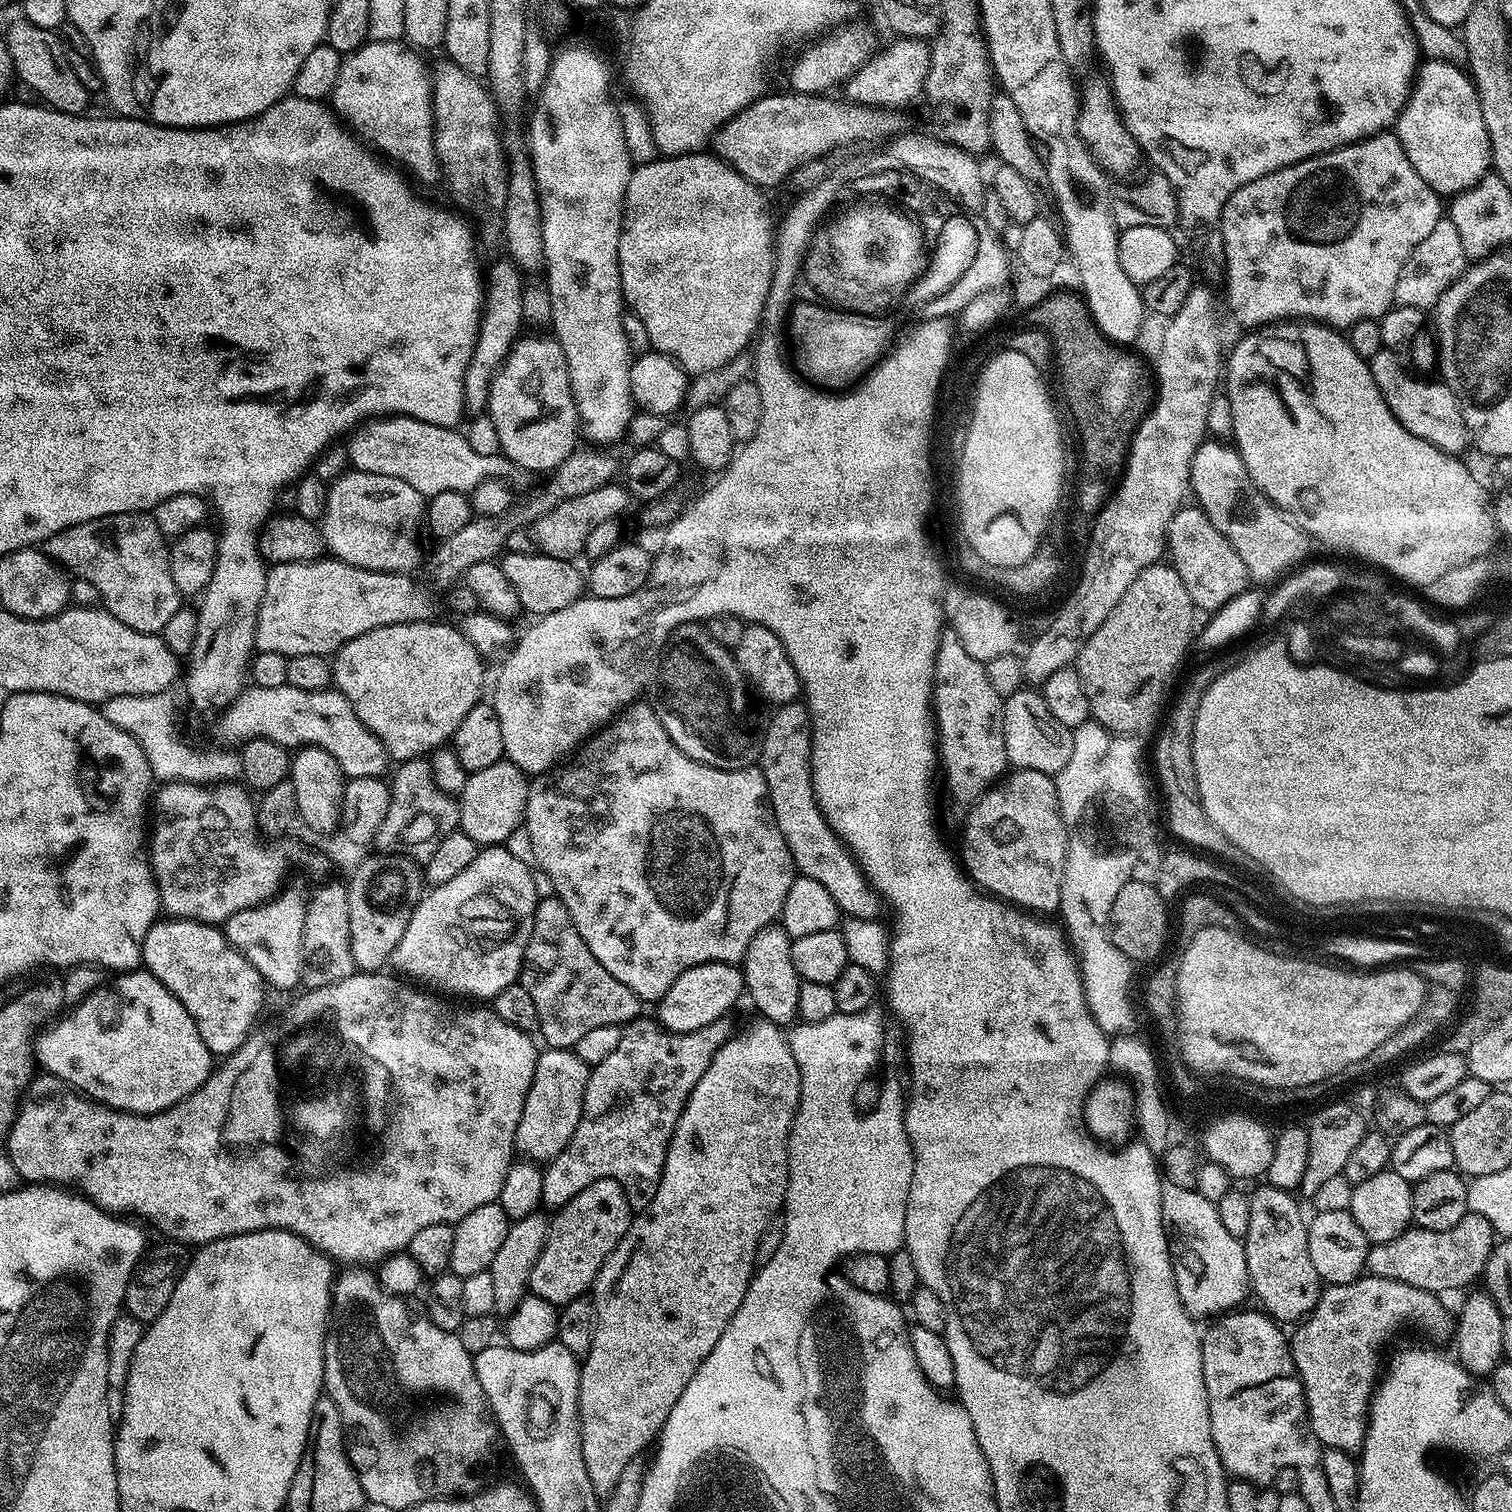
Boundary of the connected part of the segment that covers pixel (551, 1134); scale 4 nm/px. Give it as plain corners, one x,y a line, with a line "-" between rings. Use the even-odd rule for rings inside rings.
548,1048
536,1057
534,1078
526,1094
526,1106
522,1106
522,1118
516,1131
515,1151
532,1162
552,1160
574,1138
578,1122
582,1119
582,1102
586,1094
586,1082
590,1066
566,1048

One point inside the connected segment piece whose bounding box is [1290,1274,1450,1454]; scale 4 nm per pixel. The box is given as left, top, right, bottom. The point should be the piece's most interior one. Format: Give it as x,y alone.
1337,1349

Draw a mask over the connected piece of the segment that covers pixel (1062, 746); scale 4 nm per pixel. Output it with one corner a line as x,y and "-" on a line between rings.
1021,690
1013,696
1004,697
1002,734
1006,738
1006,758
1013,769
1038,770
1055,777
1062,766
1070,762
1073,729
1062,726
1062,722
1050,714
1050,706
1046,706
1039,691

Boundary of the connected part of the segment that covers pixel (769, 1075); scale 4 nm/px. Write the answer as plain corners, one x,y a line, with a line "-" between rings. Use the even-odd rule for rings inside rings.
759,1023
742,1036
738,1034
726,1041
714,1054
706,1074
702,1074
698,1086
688,1095
686,1106
678,1118
678,1126
668,1144
658,1194
654,1194
650,1206
633,1219
631,1226
628,1227
628,1233
608,1255
596,1276
594,1342
580,1366
580,1437
586,1474
590,1476
590,1482
598,1494
611,1493
622,1470
626,1470
626,1462
637,1459
641,1455
640,1451
651,1440
653,1443
659,1437
666,1418
670,1418
670,1410
674,1410
678,1398
682,1398
682,1390
686,1390
690,1378
694,1378
698,1366
702,1366
710,1350
714,1350
730,1318
734,1318
738,1306
742,1306
742,1298
746,1298
748,1284
752,1281
754,1269
757,1267
756,1247
759,1246
760,1238
770,1224
768,1216
774,1215
775,1212
777,1215
783,1209
784,1195
788,1189
788,1129
792,1126
800,1101
800,1071
798,1062
794,1062
794,1054
788,1045
787,1035
773,1023

